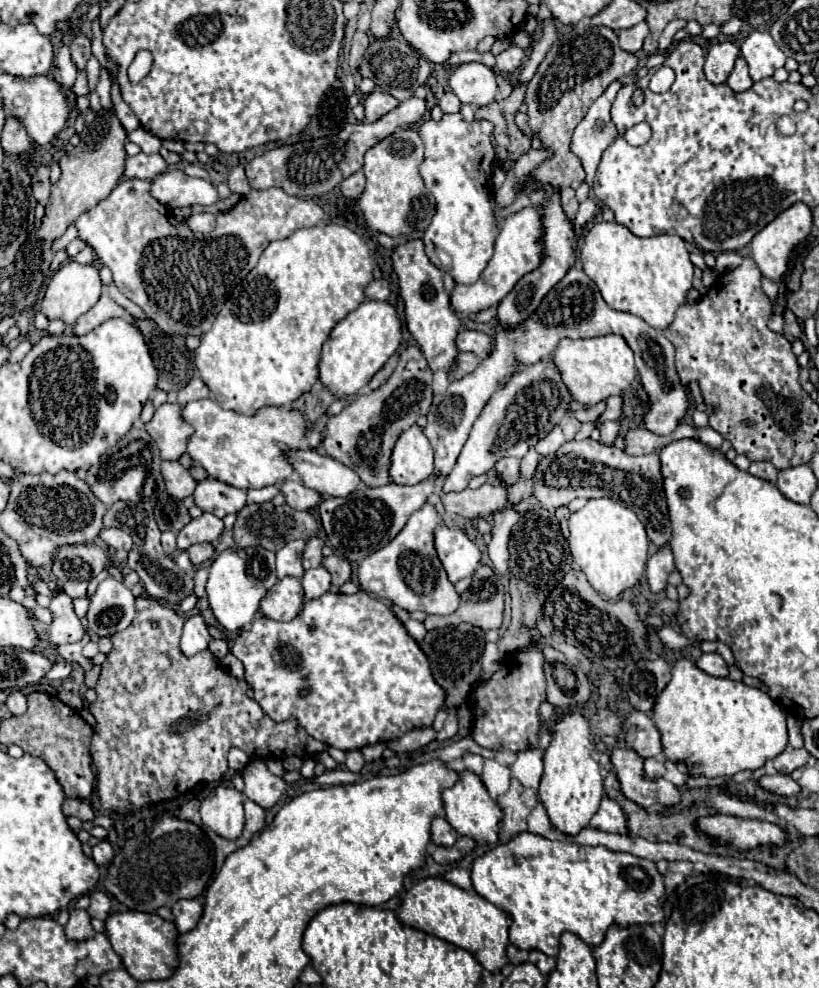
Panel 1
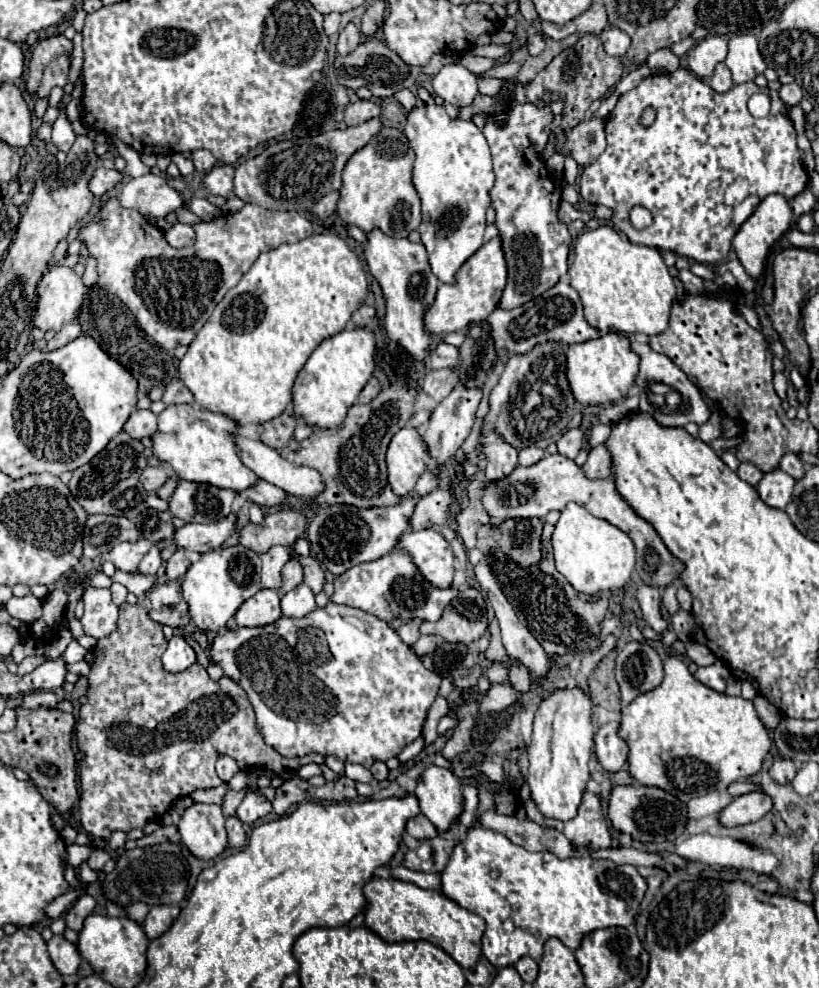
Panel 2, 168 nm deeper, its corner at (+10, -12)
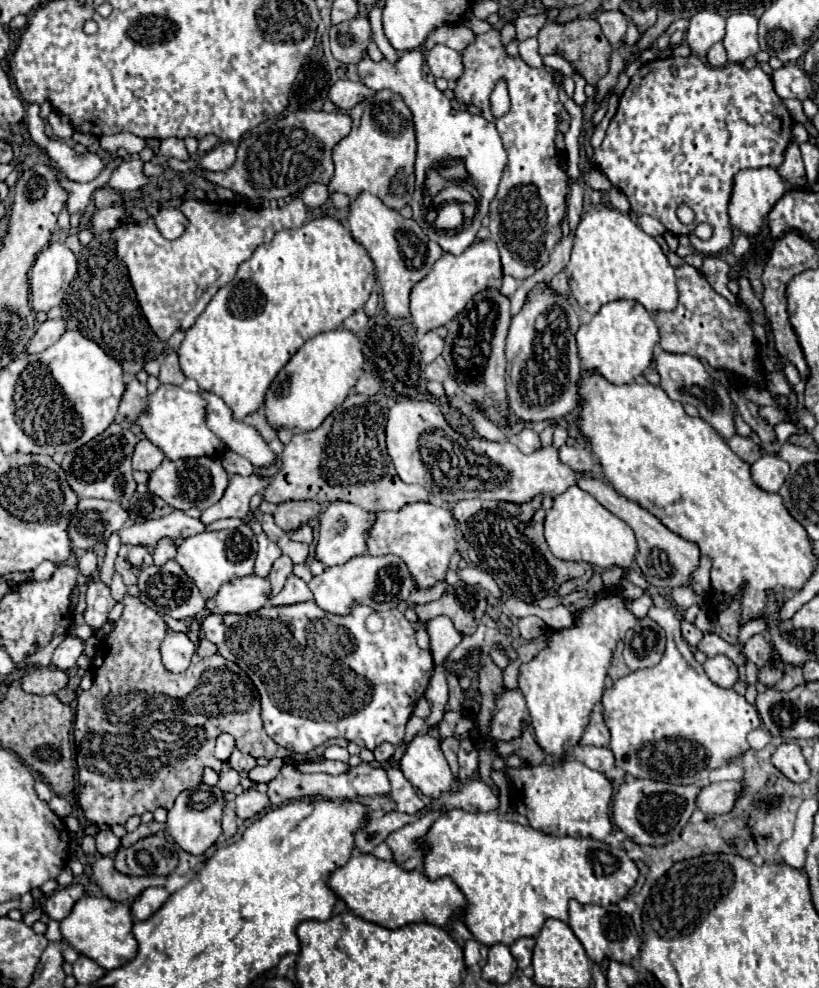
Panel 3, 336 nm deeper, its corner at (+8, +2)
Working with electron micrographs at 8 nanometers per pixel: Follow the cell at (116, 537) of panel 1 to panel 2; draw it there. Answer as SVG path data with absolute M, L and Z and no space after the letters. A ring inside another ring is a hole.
M144 538L138 540L136 544L134 542L120 542L118 546L114 546L108 552L108 560L122 572L136 572L140 560L150 550L150 546L152 546L152 542L148 542Z

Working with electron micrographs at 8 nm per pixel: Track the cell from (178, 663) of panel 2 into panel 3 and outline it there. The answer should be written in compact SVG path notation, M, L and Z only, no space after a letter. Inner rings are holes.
M170 632L162 646L162 664L166 670L170 672L184 672L190 664L190 658L192 654L196 652L196 646L190 642L190 638L186 634L176 634L176 632Z

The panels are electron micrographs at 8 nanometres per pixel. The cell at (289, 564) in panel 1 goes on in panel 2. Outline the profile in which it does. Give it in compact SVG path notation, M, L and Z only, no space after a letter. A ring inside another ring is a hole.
M272 546L260 558L262 558L262 588L280 590L282 566L290 560L290 550L286 546Z

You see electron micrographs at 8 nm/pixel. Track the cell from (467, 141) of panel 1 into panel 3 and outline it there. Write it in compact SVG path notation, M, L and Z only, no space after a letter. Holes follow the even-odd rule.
M418 50L402 52L396 64L388 62L386 58L380 62L374 62L368 56L368 52L364 52L362 60L358 62L358 76L374 92L378 92L382 88L398 92L404 98L404 102L408 104L408 108L412 110L414 126L416 126L416 140L418 140L418 152L416 152L416 190L418 192L414 192L414 198L410 202L414 220L420 224L424 234L430 240L434 240L444 252L460 254L474 242L476 232L482 226L482 218L488 214L488 206L490 206L492 198L496 196L496 190L498 190L498 184L502 178L502 170L506 166L506 150L504 150L500 134L492 122L484 120L482 116L470 114L468 110L454 110L450 100L434 84L428 84L422 78L422 62L424 62L424 56ZM448 158L460 158L464 162L468 174L476 176L476 190L480 192L480 204L478 204L478 212L472 218L472 224L464 226L460 230L436 230L430 224L426 224L424 212L422 212L422 184L424 184L426 172L434 164L448 160Z

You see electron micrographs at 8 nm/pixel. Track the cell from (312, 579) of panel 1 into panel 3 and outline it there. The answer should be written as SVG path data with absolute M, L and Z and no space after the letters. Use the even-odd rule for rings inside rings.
M290 576L282 592L270 598L272 606L288 606L288 604L298 604L298 602L308 602L308 600L312 600L312 592L308 584L300 580L298 576Z

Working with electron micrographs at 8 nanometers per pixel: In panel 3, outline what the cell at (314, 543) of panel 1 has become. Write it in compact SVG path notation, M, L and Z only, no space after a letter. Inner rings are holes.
M280 556L280 558L274 562L274 566L272 566L270 574L268 574L268 580L270 580L270 584L272 584L270 596L276 596L276 594L282 590L286 578L292 574L292 566L294 566L294 564L292 564L292 560L290 560L288 556Z

